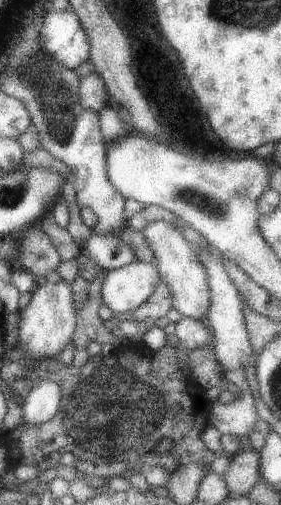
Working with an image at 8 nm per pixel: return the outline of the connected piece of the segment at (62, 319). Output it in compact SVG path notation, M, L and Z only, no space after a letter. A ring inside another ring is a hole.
M49 282L35 287L31 292L29 304L19 311L19 330L17 340L23 356L29 362L40 361L44 358L59 358L63 348L72 342L76 327L76 310L73 307L73 290L67 282Z

